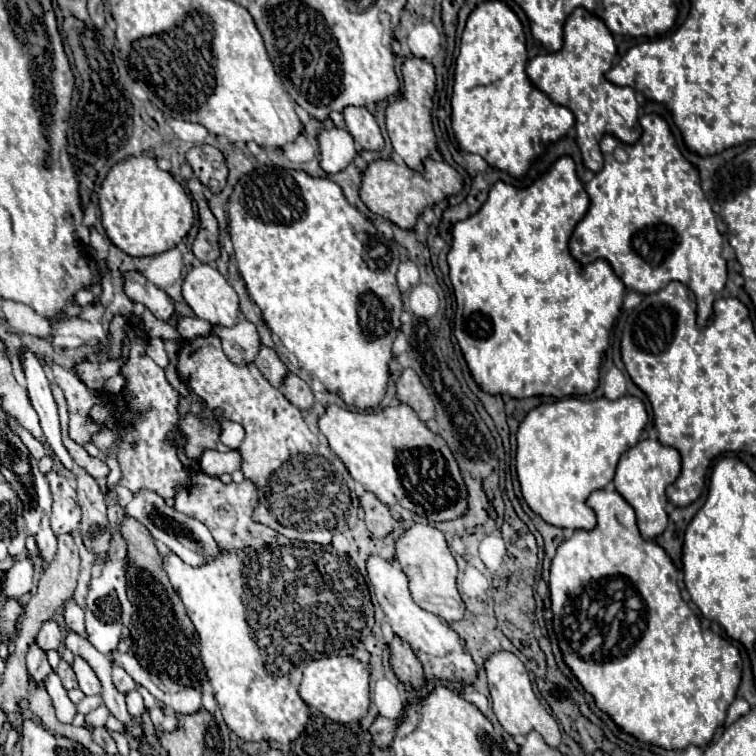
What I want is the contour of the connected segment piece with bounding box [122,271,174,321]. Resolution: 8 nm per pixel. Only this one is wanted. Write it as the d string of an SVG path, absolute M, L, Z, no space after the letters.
M128 271L122 277L124 277L124 293L132 301L138 301L138 303L146 305L162 321L168 321L172 317L174 305L172 305L170 297L162 289L158 289L156 285L152 285L138 271Z

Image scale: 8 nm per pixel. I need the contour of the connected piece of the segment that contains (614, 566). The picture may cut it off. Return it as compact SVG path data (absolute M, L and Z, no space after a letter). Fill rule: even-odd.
M612 489L594 491L588 497L586 505L596 513L598 525L592 531L574 531L574 535L558 547L556 557L552 559L552 567L550 567L550 581L548 581L548 585L550 585L550 601L552 601L552 613L554 613L552 627L554 627L554 633L556 633L556 639L558 639L562 661L576 675L576 679L580 681L584 691L594 697L596 707L600 711L604 711L606 715L610 715L610 719L616 725L620 725L634 739L642 741L642 743L652 743L656 747L670 749L670 751L686 749L688 745L706 747L712 741L716 729L724 723L726 709L728 709L728 705L736 697L736 689L740 685L740 653L738 653L738 649L728 639L724 639L720 635L714 635L710 629L702 629L700 627L698 617L692 613L692 609L680 597L680 589L676 587L678 573L676 573L674 563L670 561L670 557L666 555L666 551L660 545L640 537L634 509L616 491L612 491ZM634 611L638 615L636 621L630 619L630 613L634 613Z

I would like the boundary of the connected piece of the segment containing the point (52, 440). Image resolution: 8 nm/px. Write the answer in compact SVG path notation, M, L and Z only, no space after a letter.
M24 349L22 351L22 369L24 369L24 375L26 375L26 389L28 389L28 395L30 395L30 401L32 401L32 407L36 409L38 417L40 417L40 425L42 425L42 431L52 447L52 451L56 453L58 461L70 469L72 459L68 455L68 451L64 449L62 445L62 435L60 435L60 423L58 423L58 411L56 411L56 401L50 393L50 385L48 385L48 379L46 379L46 373L42 369L42 363L40 359Z

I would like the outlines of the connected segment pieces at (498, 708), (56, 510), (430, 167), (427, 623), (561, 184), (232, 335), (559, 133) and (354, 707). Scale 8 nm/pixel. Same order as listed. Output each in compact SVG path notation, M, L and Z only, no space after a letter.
M498 651L498 653L492 653L484 661L484 669L486 669L486 675L488 675L488 689L490 689L490 695L492 695L492 709L494 709L494 715L498 717L500 725L510 735L526 735L528 731L538 731L550 747L558 747L560 745L558 723L540 705L538 697L534 695L524 663L510 651Z
M50 471L46 475L52 491L52 515L50 515L50 527L54 535L72 533L80 525L80 507L76 501L76 489L72 481L60 477L58 473Z
M382 157L374 159L362 171L360 199L372 213L396 223L402 229L412 229L424 207L434 205L450 195L456 195L464 185L456 169L452 169L444 161L434 161L428 157L422 161L422 165L424 165L424 171L414 171L408 165L398 165L392 159L382 159Z
M370 555L366 559L366 571L368 571L368 581L374 587L376 601L380 603L382 611L390 619L394 633L412 645L414 653L418 655L418 659L424 665L426 679L450 679L450 681L472 683L476 677L476 665L474 665L472 657L464 651L462 639L446 625L446 621L420 609L412 601L410 591L408 591L408 579L406 579L404 571L400 569L398 561L390 563L390 561L382 559L380 555Z
M562 157L552 165L552 169L544 177L540 177L538 181L534 181L526 189L518 189L514 185L506 185L506 183L498 181L490 189L490 195L488 195L486 203L480 207L480 211L470 215L464 221L458 221L454 225L454 229L452 229L452 247L450 247L450 253L448 253L450 281L452 281L454 297L456 297L456 303L458 303L456 317L454 317L454 335L458 339L458 345L462 349L462 353L464 353L470 375L474 377L474 381L478 383L478 387L484 393L488 393L488 395L510 395L512 399L528 399L528 397L536 397L536 395L546 395L546 397L560 399L560 397L590 395L596 389L598 377L600 377L602 355L604 355L604 351L608 347L608 335L610 335L610 329L614 325L614 319L620 313L620 305L622 305L626 287L614 275L612 267L606 261L580 265L570 257L568 239L570 239L576 223L586 215L588 207L590 207L590 199L588 199L588 195L584 191L584 185L576 177L574 161L570 157Z
M240 319L234 327L220 327L220 329L214 329L214 333L220 337L222 349L230 357L230 361L238 365L254 361L260 339L258 339L256 327L250 321Z
M484 1L472 11L462 33L460 53L454 69L452 129L464 153L478 153L490 167L506 171L514 179L524 179L532 163L538 161L552 143L566 137L568 129L574 125L574 115L570 109L554 105L542 91L532 87L524 71L526 57L522 23L508 5L500 1Z
M354 657L316 659L304 669L304 677L302 677L298 693L308 707L314 707L326 719L332 719L336 723L358 721L368 713L368 705L370 705L368 665L356 661Z

